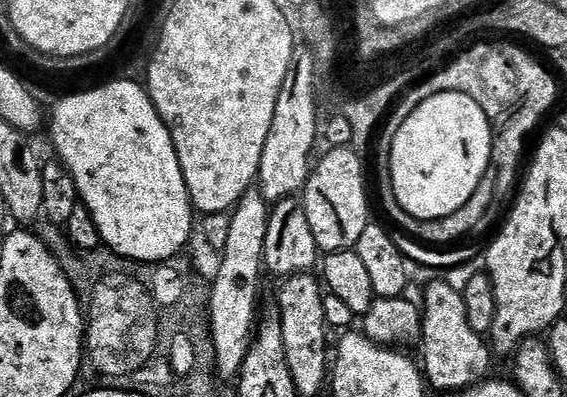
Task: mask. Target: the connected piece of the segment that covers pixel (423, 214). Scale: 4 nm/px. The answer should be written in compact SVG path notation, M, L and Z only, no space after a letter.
M449 91L421 103L400 125L388 151L393 202L417 219L448 217L476 193L476 185L491 170L494 132L484 109L472 97Z

